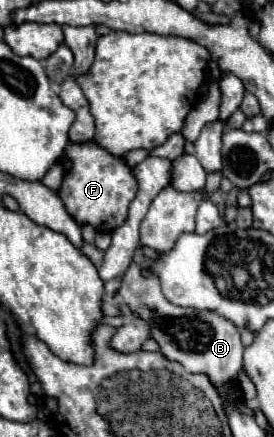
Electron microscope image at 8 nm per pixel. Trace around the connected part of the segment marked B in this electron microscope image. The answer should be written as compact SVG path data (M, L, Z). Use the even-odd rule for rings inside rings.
M131 263L131 267L123 275L123 285L119 289L125 303L131 307L133 313L143 317L151 325L151 335L161 345L161 353L171 359L179 361L189 373L207 373L211 383L215 383L223 395L223 383L231 381L243 369L243 343L239 337L239 329L217 315L215 311L197 311L185 309L179 305L169 303L159 287L159 279L155 275L143 277L141 267Z

